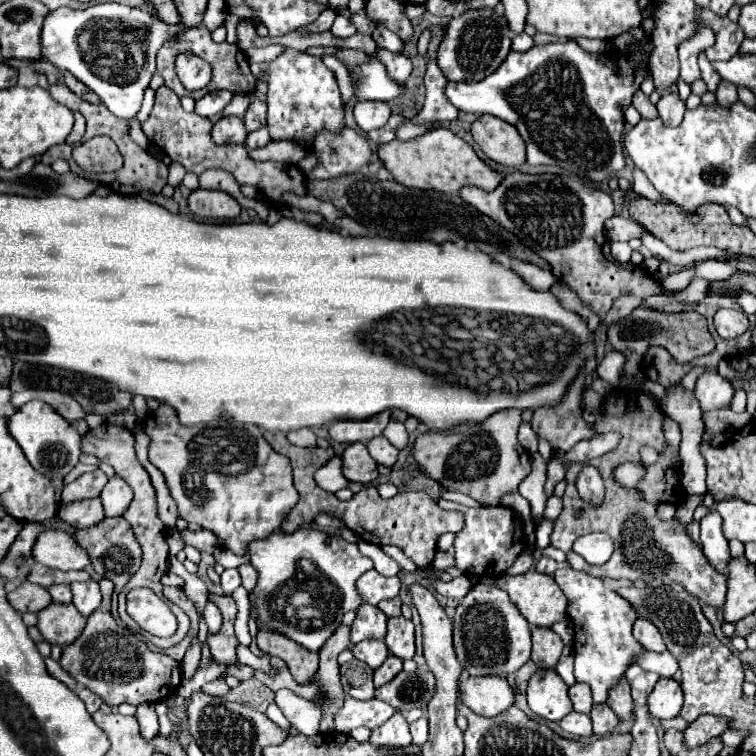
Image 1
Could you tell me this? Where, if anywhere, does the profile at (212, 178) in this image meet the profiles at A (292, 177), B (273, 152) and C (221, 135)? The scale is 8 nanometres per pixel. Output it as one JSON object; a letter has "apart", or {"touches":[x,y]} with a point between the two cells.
{"A":{"touches":[225,170]},"B":"apart","C":"apart"}

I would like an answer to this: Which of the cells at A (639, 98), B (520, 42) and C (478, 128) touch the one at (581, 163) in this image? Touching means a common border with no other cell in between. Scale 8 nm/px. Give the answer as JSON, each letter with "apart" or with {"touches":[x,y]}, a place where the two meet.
{"A":{"touches":[632,96]},"B":{"touches":[522,51]},"C":{"touches":[513,126]}}

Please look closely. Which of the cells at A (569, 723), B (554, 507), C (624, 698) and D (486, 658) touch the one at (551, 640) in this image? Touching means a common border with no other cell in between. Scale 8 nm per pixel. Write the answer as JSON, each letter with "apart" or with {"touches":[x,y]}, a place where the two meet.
{"A":"apart","B":"apart","C":"apart","D":{"touches":[530,643]}}

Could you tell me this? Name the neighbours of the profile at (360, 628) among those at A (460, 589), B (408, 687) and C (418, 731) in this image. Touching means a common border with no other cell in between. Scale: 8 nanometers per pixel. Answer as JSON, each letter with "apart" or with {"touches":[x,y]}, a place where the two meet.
{"A":"apart","B":"apart","C":"apart"}

